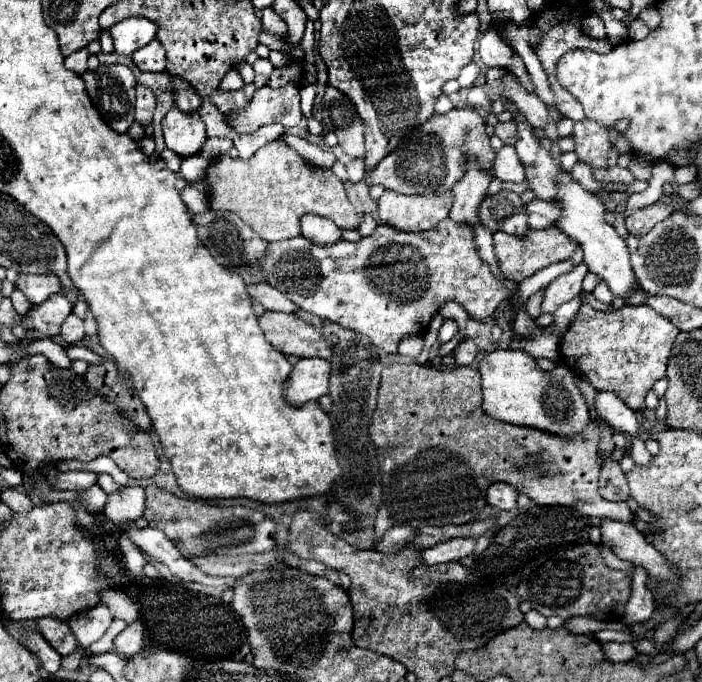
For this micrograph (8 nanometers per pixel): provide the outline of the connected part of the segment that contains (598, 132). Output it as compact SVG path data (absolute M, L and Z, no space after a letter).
M579 121L573 125L575 152L580 161L595 164L595 167L606 167L609 149L613 147L609 131L595 121Z

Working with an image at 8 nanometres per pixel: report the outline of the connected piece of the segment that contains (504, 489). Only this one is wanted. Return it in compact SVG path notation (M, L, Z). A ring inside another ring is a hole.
M493 483L487 489L487 503L499 511L511 511L517 507L517 489L509 483Z

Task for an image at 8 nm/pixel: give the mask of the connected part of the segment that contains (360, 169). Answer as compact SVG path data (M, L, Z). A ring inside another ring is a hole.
M353 159L353 161L347 165L347 175L349 175L349 181L351 181L351 183L363 181L363 179L365 179L363 161L361 161L361 159Z

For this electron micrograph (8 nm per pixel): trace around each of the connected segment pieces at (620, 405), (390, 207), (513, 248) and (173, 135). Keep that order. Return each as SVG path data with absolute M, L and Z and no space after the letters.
M597 391L595 393L595 411L615 431L623 431L627 435L637 435L639 433L639 421L637 421L635 411L629 409L615 393Z
M385 191L379 205L379 219L401 231L425 231L441 223L451 209L453 193L445 191L443 195L403 195Z
M555 227L539 229L539 231L529 229L529 233L525 237L505 235L505 233L497 231L497 233L493 233L493 241L495 241L495 255L501 265L501 271L505 273L507 279L511 279L515 283L521 283L523 279L527 279L529 275L533 275L535 271L539 271L543 267L549 267L553 263L569 259L573 255L573 251L577 249L577 243Z
M177 107L169 109L163 119L163 135L165 143L171 151L179 153L181 157L195 155L205 143L205 125L197 111L185 113Z

